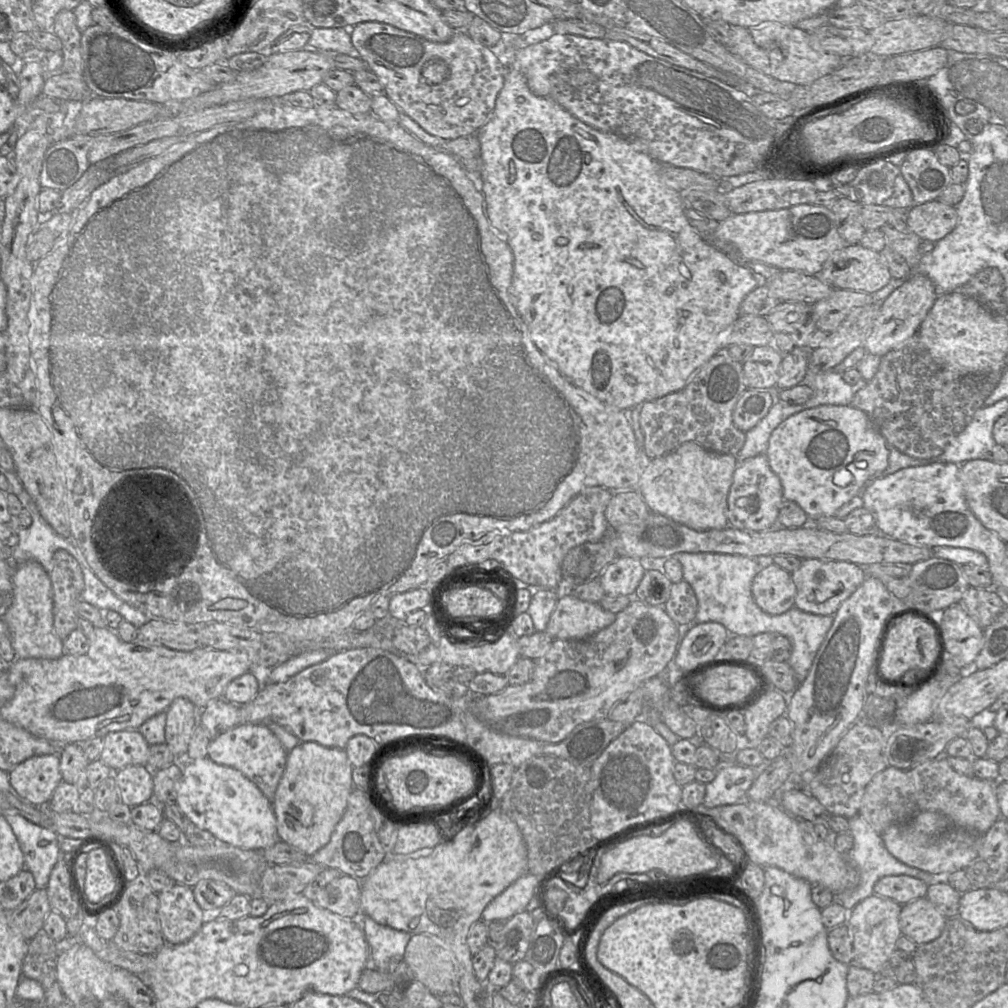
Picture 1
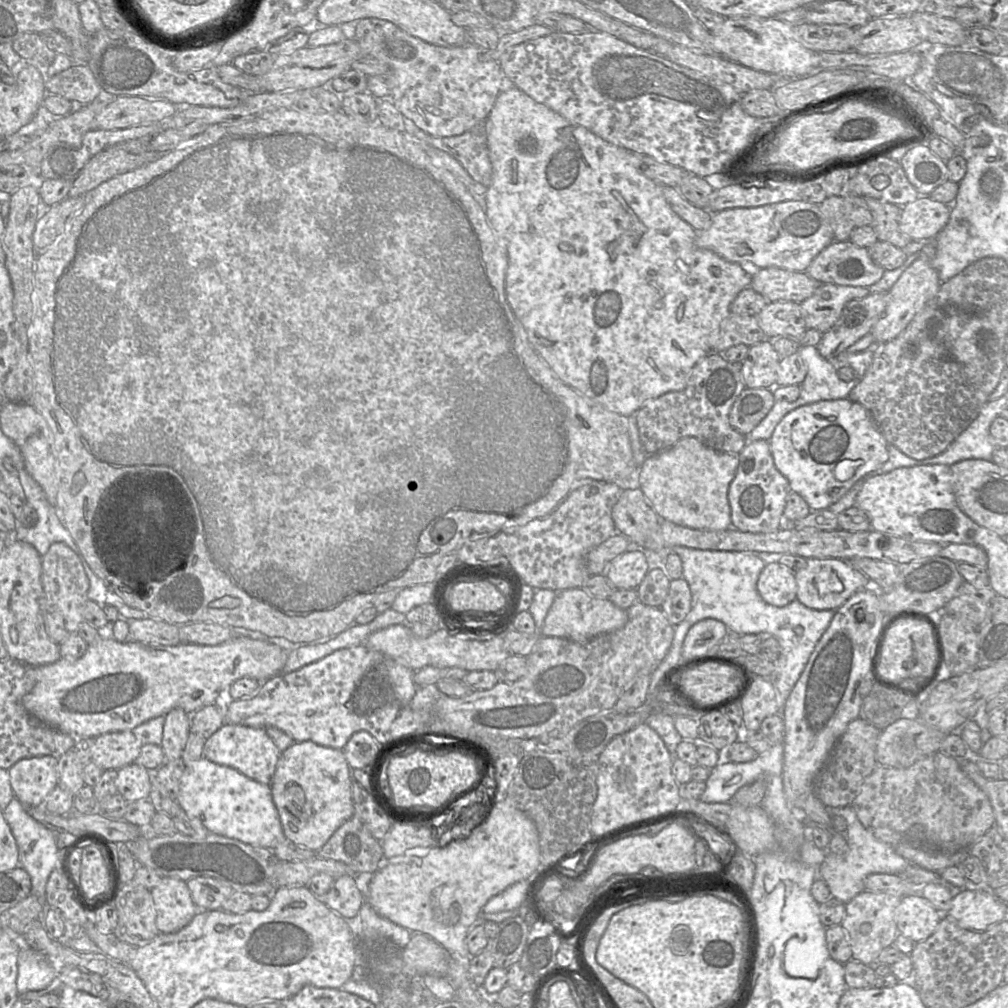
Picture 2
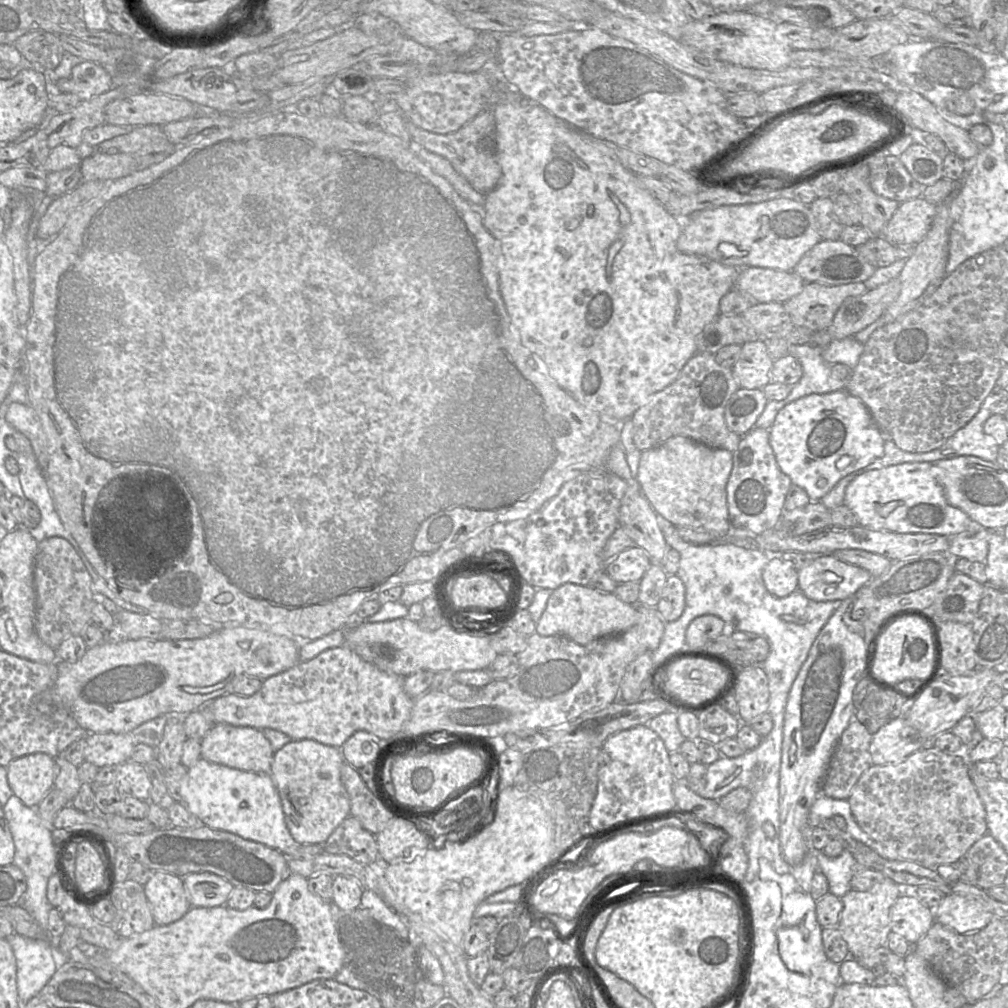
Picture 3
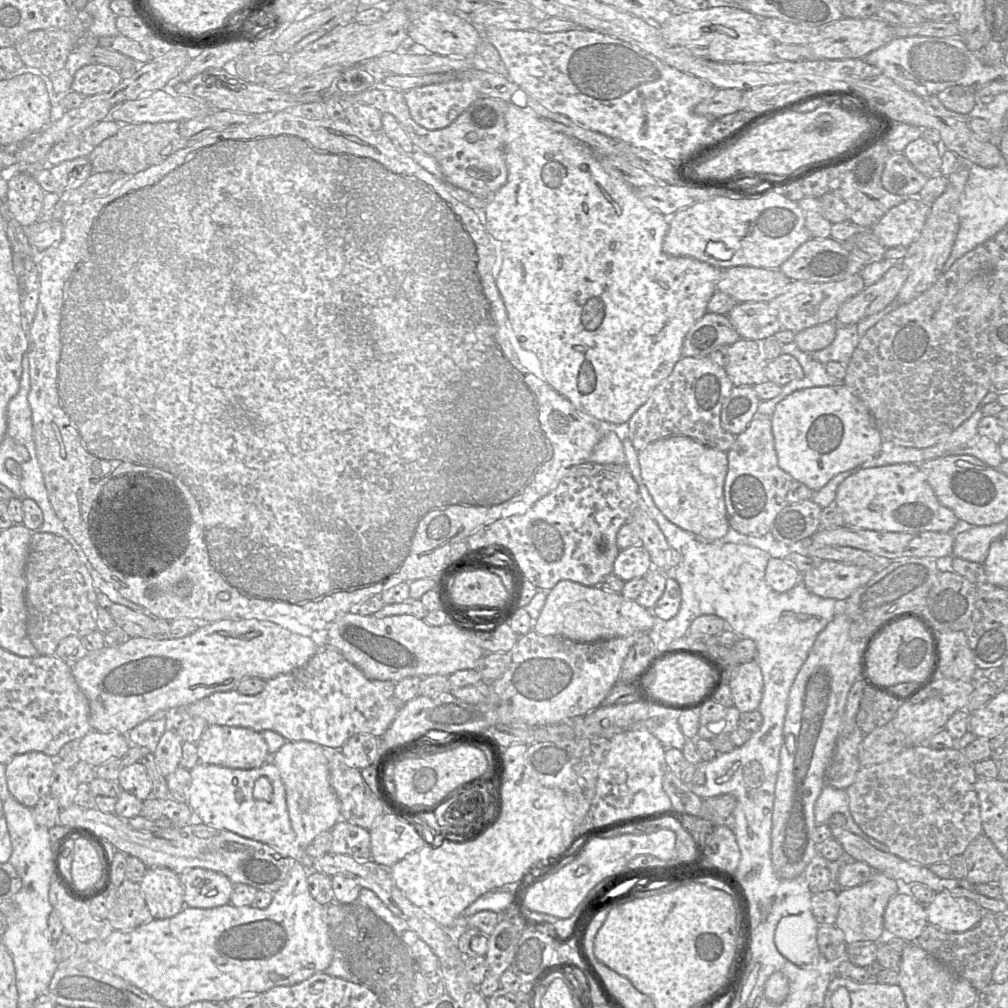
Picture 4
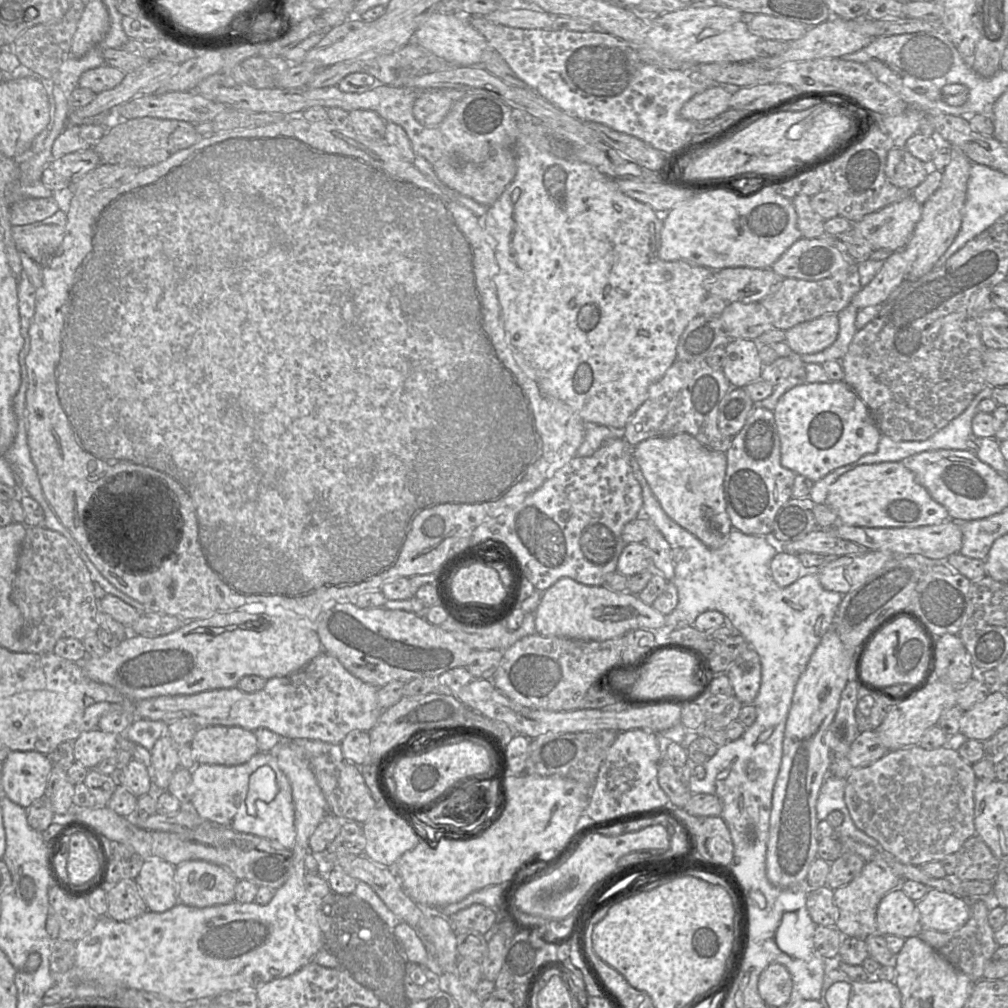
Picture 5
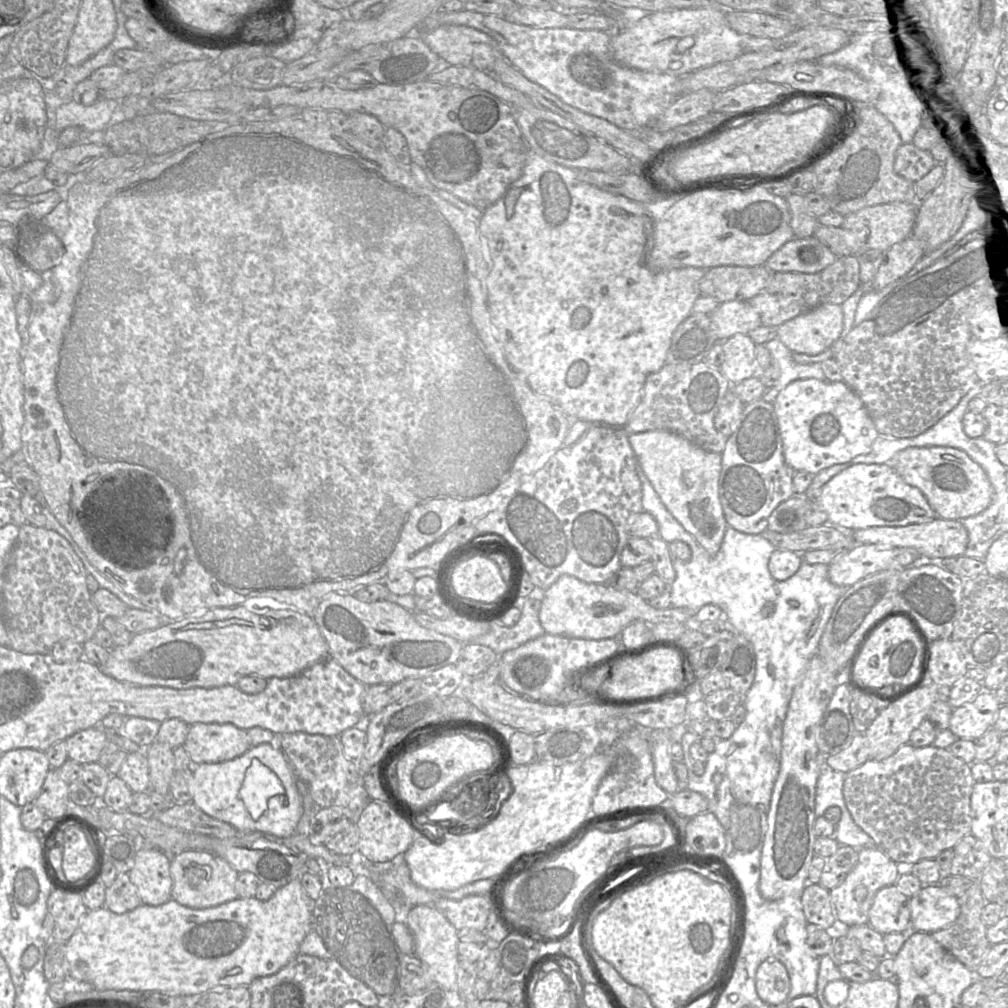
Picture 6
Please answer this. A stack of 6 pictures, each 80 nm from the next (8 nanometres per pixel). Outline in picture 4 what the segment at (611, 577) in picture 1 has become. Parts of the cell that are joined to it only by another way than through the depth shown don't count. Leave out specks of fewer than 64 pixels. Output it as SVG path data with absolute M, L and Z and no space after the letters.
M633 545L619 551L612 573L627 582L645 577L651 568L652 563L647 550L642 545Z

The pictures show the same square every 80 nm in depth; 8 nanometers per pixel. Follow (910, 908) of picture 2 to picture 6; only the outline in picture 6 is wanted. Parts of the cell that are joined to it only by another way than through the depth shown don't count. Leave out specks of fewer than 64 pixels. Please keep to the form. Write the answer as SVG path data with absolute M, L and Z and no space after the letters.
M896 884L876 893L868 912L868 924L882 935L911 931L909 898Z

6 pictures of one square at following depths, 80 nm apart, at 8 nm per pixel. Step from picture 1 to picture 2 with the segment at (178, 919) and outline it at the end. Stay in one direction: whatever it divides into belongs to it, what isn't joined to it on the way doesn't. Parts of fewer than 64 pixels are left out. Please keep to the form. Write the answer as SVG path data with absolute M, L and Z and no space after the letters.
M161 877L157 886L150 890L159 933L176 933L190 923L198 912L197 906L185 881Z

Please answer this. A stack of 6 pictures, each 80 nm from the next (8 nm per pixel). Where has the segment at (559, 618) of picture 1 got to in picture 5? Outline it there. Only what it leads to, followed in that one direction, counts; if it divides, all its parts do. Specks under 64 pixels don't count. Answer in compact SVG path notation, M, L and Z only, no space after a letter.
M563 577L542 593L535 611L536 634L582 641L606 641L637 629L658 630L665 625L665 615L643 603L627 591L615 592L603 586L587 586Z

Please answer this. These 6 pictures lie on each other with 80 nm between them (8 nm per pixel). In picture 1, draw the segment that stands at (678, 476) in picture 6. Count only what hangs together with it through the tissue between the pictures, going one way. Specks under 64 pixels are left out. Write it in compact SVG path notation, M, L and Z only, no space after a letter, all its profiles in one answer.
M686 442L663 456L646 460L638 491L649 510L697 531L727 527L728 493L737 455L716 453Z

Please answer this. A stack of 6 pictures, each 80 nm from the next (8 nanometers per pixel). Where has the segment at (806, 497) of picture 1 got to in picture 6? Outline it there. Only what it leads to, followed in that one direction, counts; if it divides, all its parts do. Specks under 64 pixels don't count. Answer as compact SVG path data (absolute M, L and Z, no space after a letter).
M794 380L779 392L773 404L784 460L795 471L815 475L833 465L868 454L878 436L864 404L843 380Z

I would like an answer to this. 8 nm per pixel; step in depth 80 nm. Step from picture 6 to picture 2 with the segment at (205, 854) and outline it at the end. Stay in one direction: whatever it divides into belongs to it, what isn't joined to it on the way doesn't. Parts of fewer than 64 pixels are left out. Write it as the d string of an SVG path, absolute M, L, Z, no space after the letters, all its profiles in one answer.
M195 877L186 882L198 910L221 909L234 892L231 887L211 877Z

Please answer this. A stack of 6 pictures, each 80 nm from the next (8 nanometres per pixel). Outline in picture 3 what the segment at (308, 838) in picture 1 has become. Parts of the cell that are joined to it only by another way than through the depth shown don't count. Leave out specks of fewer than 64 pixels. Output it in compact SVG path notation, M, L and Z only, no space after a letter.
M310 739L291 740L274 753L270 775L281 799L286 826L298 844L324 844L340 823L350 816L350 800L341 781L343 762L340 749Z

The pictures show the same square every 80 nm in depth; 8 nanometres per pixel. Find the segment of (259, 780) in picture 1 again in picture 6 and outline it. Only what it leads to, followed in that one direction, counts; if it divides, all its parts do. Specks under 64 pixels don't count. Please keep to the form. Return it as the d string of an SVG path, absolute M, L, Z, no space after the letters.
M195 723L189 725L183 747L197 764L229 761L251 748L247 730L233 724Z

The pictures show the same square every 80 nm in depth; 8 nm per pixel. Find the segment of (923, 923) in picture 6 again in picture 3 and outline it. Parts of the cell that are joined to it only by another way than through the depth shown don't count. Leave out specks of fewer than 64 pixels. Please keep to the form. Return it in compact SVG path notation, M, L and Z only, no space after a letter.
M961 894L944 895L933 911L936 922L960 934L980 930L995 917L980 902Z

